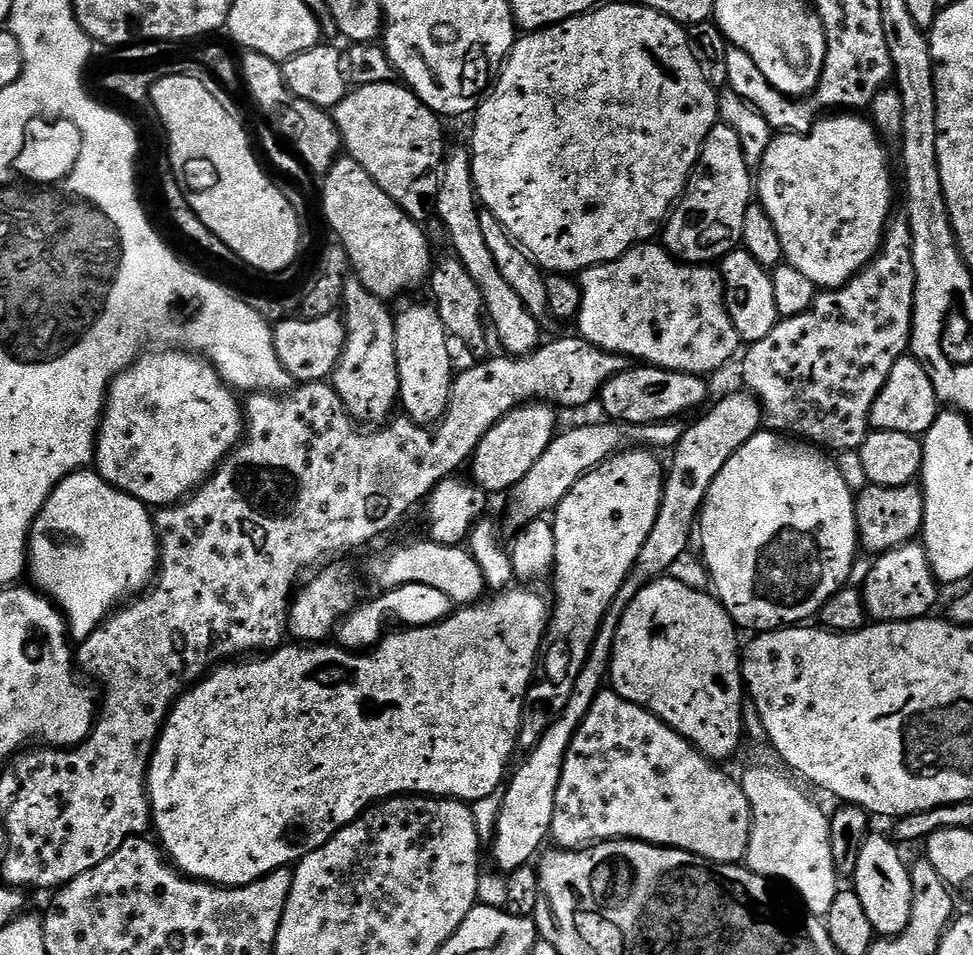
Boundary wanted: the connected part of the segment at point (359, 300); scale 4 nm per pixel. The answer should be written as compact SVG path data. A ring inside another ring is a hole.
M349 282L344 288L342 319L344 328L348 331L348 337L344 343L344 352L340 355L340 363L336 365L336 370L330 377L330 383L342 398L352 419L360 426L383 425L393 415L391 412L397 411L398 408L400 387L398 386L398 362L394 338L396 318L393 309L388 308L391 307L385 301L370 294L370 290L366 290L359 282Z

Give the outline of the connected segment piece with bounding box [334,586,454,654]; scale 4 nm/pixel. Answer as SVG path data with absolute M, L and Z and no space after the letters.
M415 586L393 588L387 594L381 596L384 596L381 600L372 600L369 604L361 603L340 621L334 633L334 640L345 652L364 654L375 649L376 645L386 635L384 623L388 620L388 611L392 611L396 616L401 615L401 625L404 626L438 624L440 621L448 619L454 611L452 600L446 598L446 594L442 594L442 590L434 590L433 588L417 588Z

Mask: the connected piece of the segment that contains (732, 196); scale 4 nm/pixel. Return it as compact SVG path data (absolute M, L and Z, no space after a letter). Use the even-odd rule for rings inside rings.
M717 122L710 130L710 134L704 140L704 149L700 152L700 159L697 160L695 169L688 181L687 189L683 196L680 197L678 203L673 207L668 214L668 219L664 221L662 229L662 243L669 252L678 260L683 260L685 264L707 264L711 265L713 262L719 262L724 259L727 252L733 252L736 248L741 247L742 244L742 222L746 222L746 210L749 204L754 200L754 172L748 167L746 158L742 154L742 142L738 139L738 134L730 126L726 126L723 122Z

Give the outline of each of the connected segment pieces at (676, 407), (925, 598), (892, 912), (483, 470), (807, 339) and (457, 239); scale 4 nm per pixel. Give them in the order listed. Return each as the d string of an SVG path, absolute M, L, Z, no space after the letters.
M630 366L622 374L610 378L601 390L598 404L604 407L609 421L625 424L653 424L663 420L683 417L683 412L692 412L708 396L709 381L702 376L685 372L667 372L664 368Z
M923 543L903 544L877 555L864 580L864 611L873 621L893 624L896 620L922 620L936 604L938 581L932 572Z
M869 835L868 841L862 846L862 854L858 854L858 866L854 877L854 890L866 909L866 915L870 918L870 926L877 937L900 936L902 930L906 930L906 922L910 922L910 910L912 909L912 887L910 886L909 865L904 864L900 857L901 849L891 839L884 836Z
M533 402L515 408L510 414L502 417L484 435L471 458L470 476L474 483L485 492L495 494L504 491L507 493L515 488L518 482L522 482L522 478L530 474L534 464L542 458L542 454L546 454L552 439L558 434L555 411L557 412L557 409L547 403Z
M893 219L884 233L884 242L880 246L880 253L849 284L844 285L842 288L830 288L821 291L817 295L816 301L810 306L810 310L806 310L806 314L781 318L774 326L774 330L770 330L770 334L766 334L766 338L754 342L747 349L748 353L746 353L747 351L743 353L743 356L745 355L743 387L759 399L763 408L763 423L766 425L767 431L778 432L789 438L799 438L801 441L821 450L827 450L832 454L857 451L869 434L872 407L882 390L882 386L886 386L886 378L890 378L890 370L894 370L894 362L898 362L898 358L902 358L909 351L912 342L915 285L910 226L907 219Z
M449 147L446 152L444 167L440 174L440 185L438 186L438 198L436 199L435 219L444 223L448 231L448 240L456 251L459 263L474 278L478 290L484 299L484 311L487 319L496 327L496 336L505 353L509 356L526 356L541 343L540 327L541 321L536 320L526 310L522 298L514 294L514 290L502 278L498 271L498 265L494 262L494 254L486 247L486 238L482 235L482 222L480 214L482 205L476 194L474 178L472 177L472 154L467 147Z

